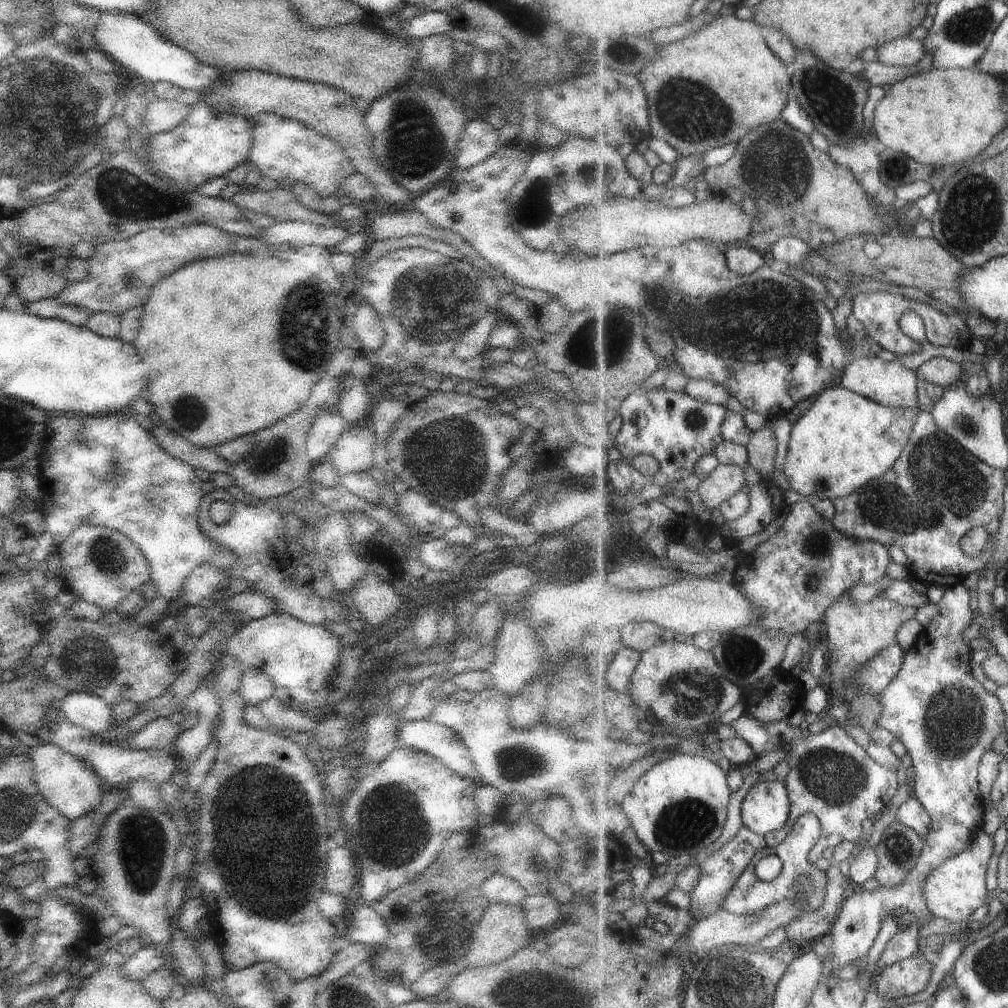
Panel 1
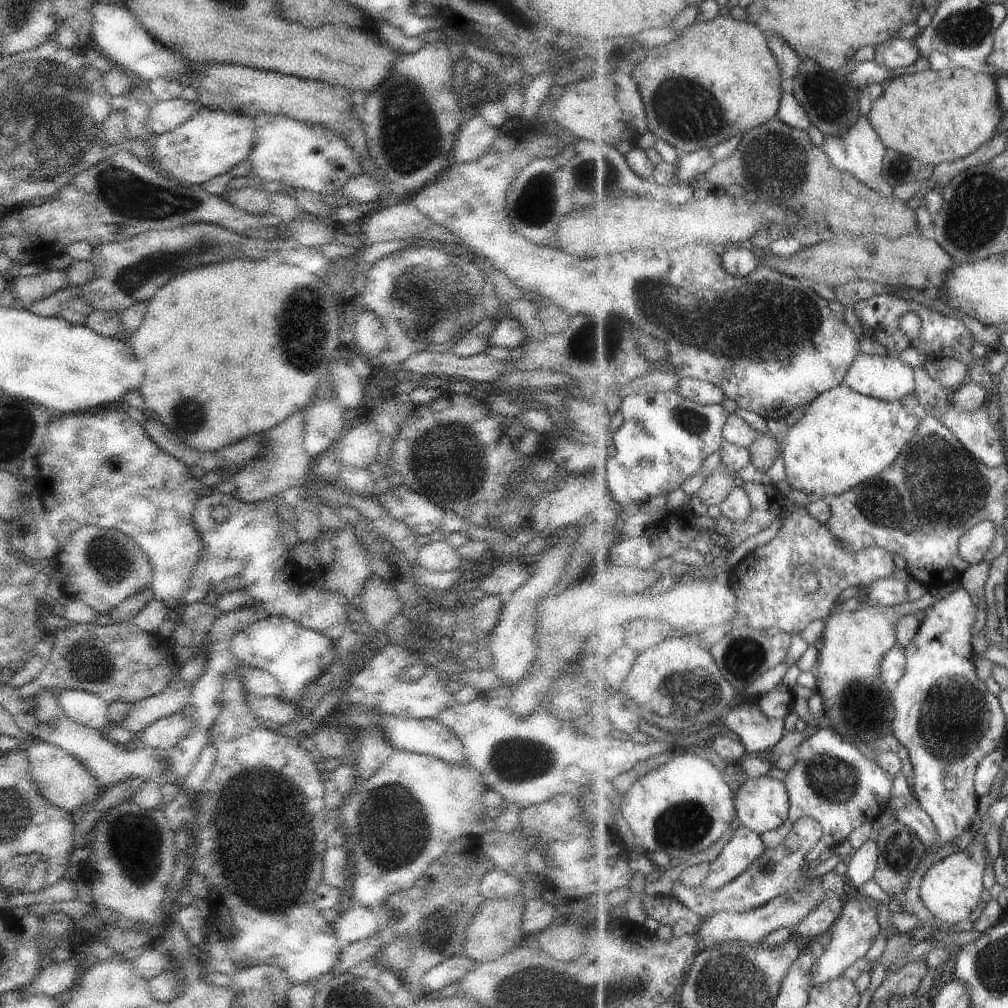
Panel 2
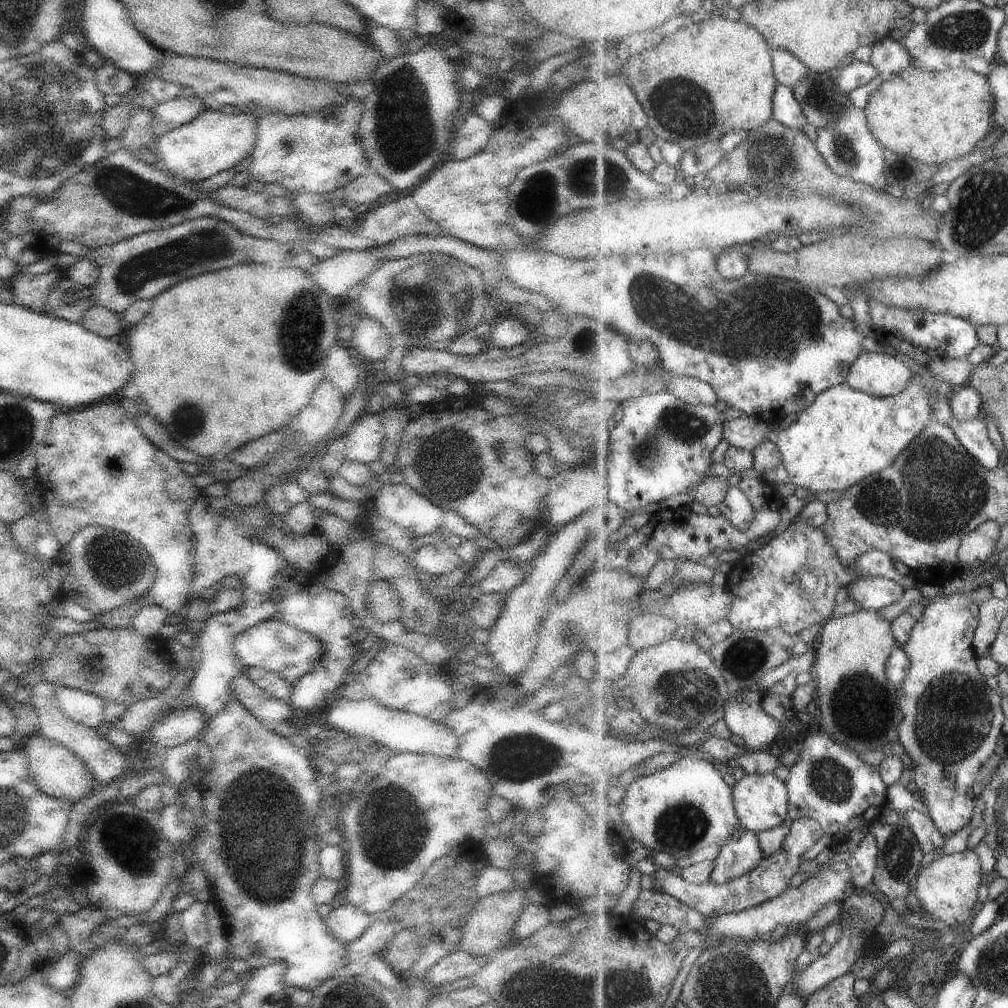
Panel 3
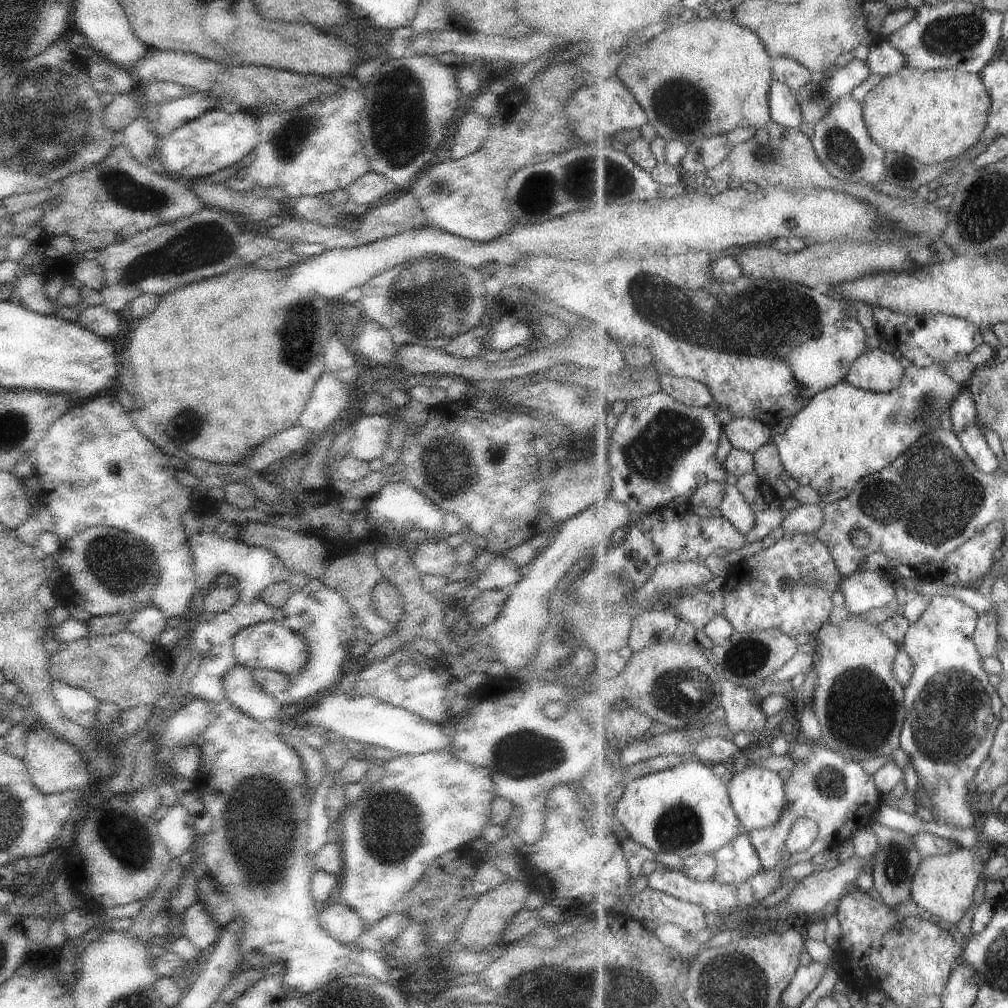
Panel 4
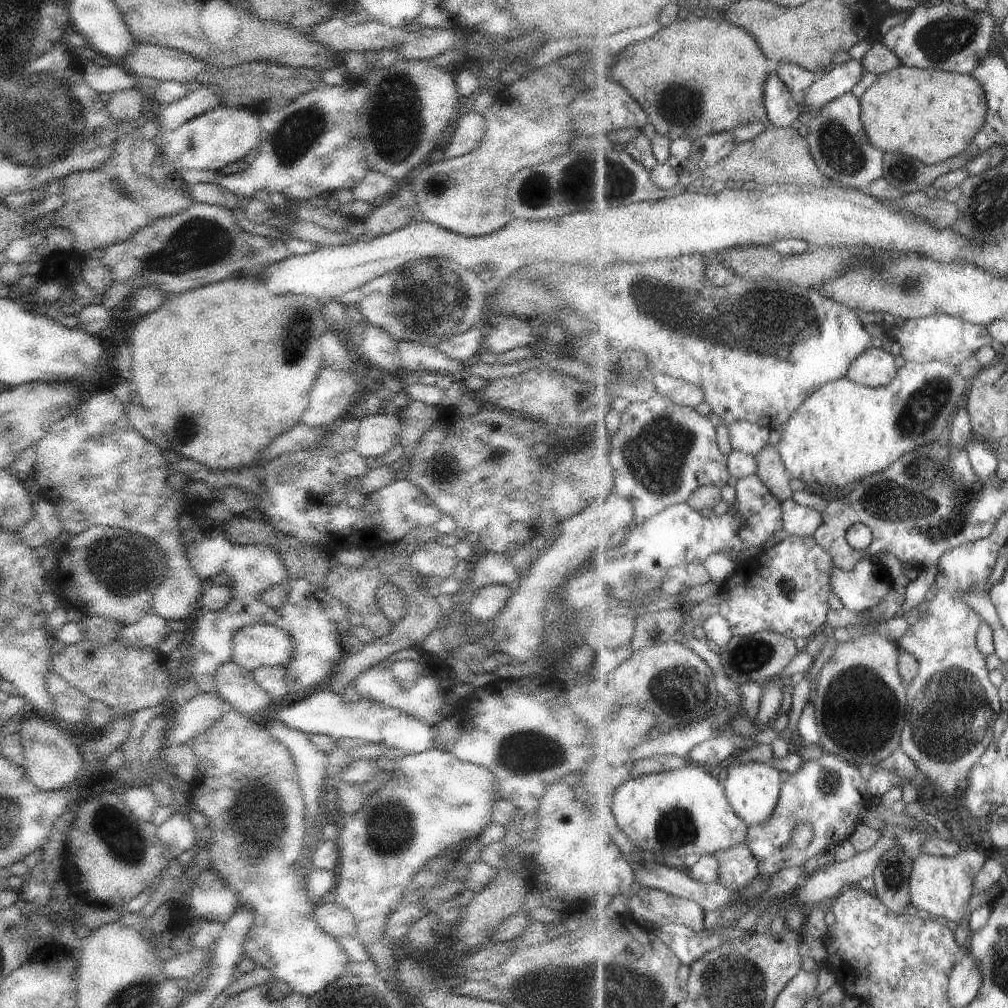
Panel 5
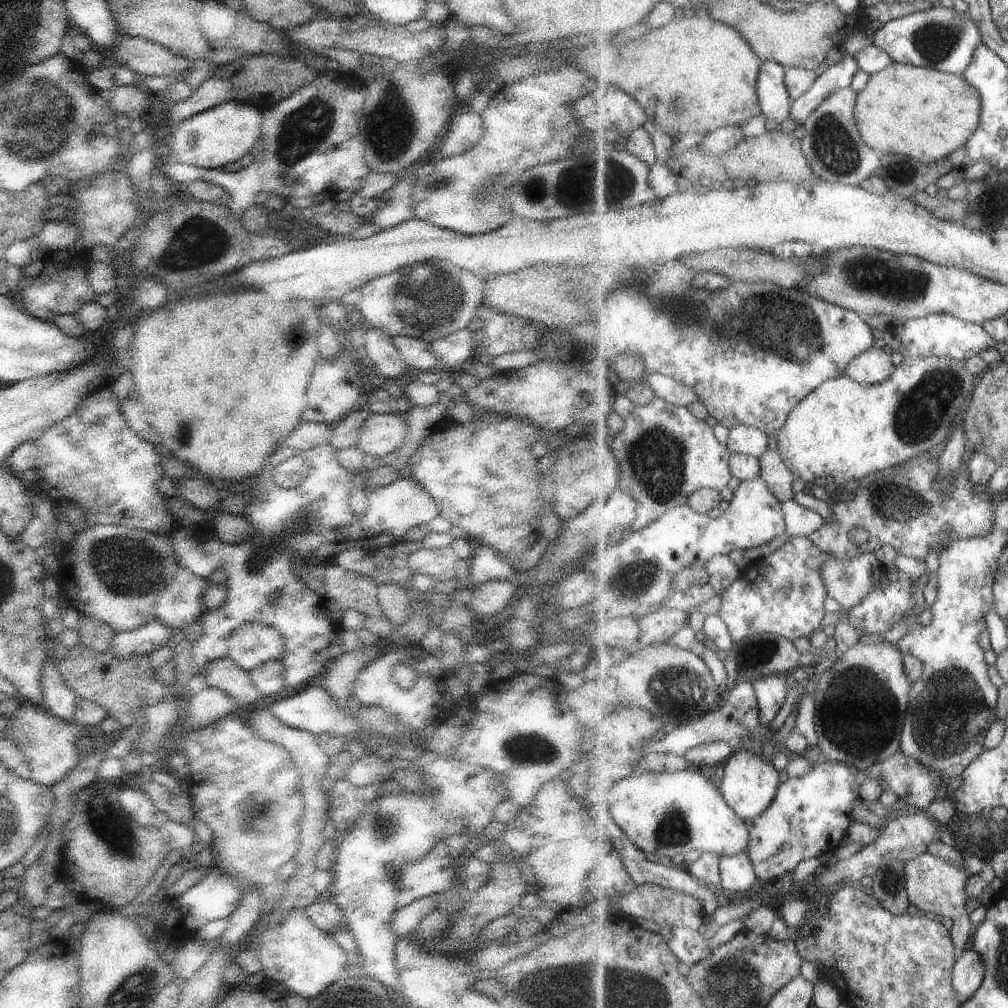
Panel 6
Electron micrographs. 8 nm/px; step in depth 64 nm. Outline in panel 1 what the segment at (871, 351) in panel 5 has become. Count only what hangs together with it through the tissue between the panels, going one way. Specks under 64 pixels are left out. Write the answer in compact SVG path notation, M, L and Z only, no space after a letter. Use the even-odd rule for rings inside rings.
M858 354L853 358L852 364L845 368L840 385L864 398L881 404L881 406L887 406L887 408L920 410L917 406L919 404L917 402L917 379L915 371L909 370L897 359L892 362L885 362L879 356L866 358Z

